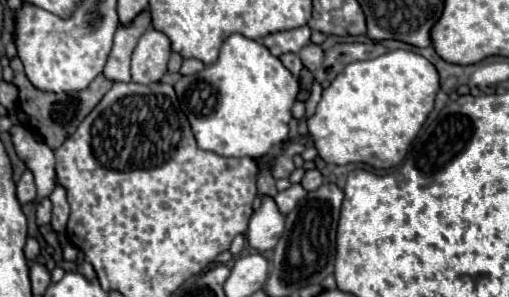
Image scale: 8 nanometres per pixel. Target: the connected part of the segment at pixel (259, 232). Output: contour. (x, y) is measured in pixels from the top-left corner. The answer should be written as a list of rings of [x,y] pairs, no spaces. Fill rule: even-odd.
[[[271,197],[263,199],[259,211],[253,213],[247,229],[247,241],[255,251],[273,249],[283,233],[285,217],[279,213],[275,201]]]

